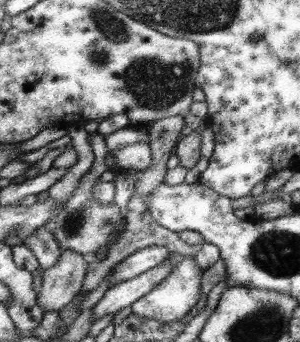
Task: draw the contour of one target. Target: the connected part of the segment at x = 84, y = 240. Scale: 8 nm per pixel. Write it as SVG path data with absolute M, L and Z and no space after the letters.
M98 132L89 133L90 145L92 147L95 161L91 170L82 176L77 190L73 196L54 214L54 217L48 221L49 230L54 234L54 239L59 243L61 249L71 249L76 253L89 257L103 245L106 245L115 233L117 225L125 219L125 212L114 202L111 204L101 204L93 195L92 188L99 181L100 175L106 171L104 158L110 153L107 149L105 138Z

